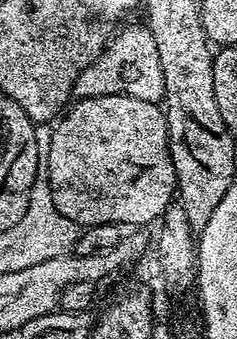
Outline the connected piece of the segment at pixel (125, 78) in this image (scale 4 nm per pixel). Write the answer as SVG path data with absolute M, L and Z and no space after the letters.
M148 25L125 26L114 33L105 50L83 72L73 85L78 99L95 96L126 94L132 98L142 98L144 102L160 103L165 97L163 68L159 64L159 48L155 48L155 36L151 36Z

